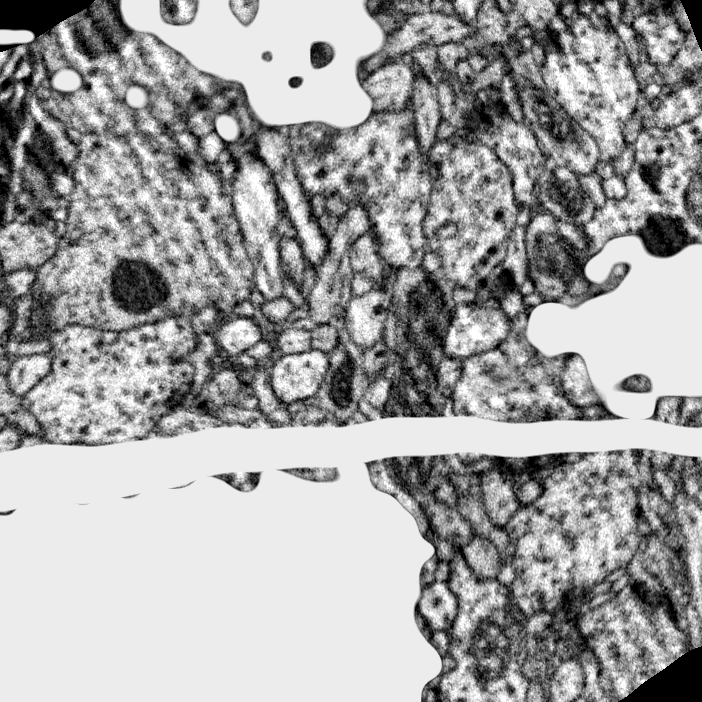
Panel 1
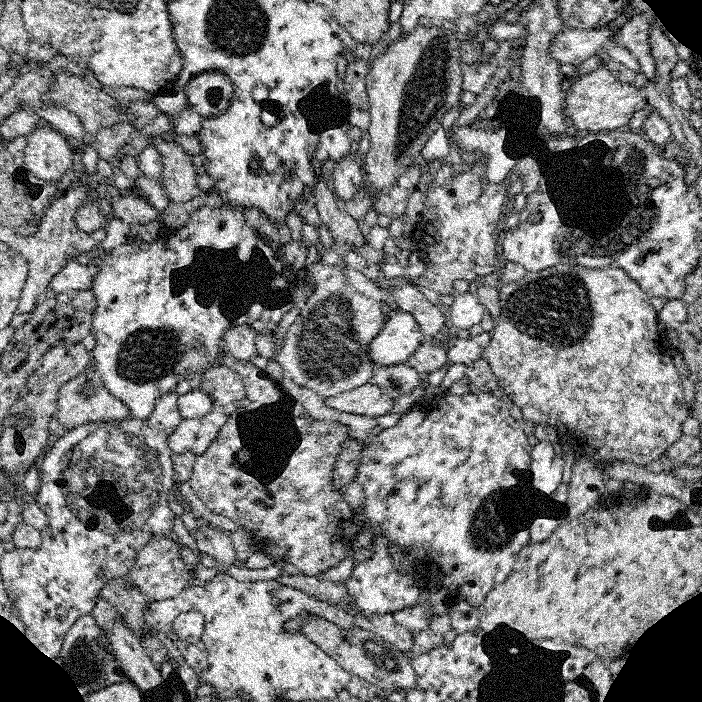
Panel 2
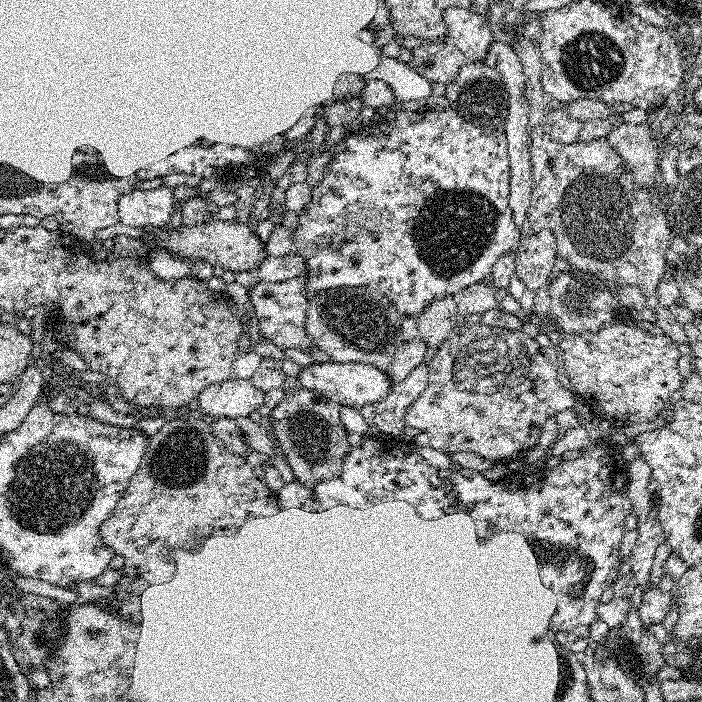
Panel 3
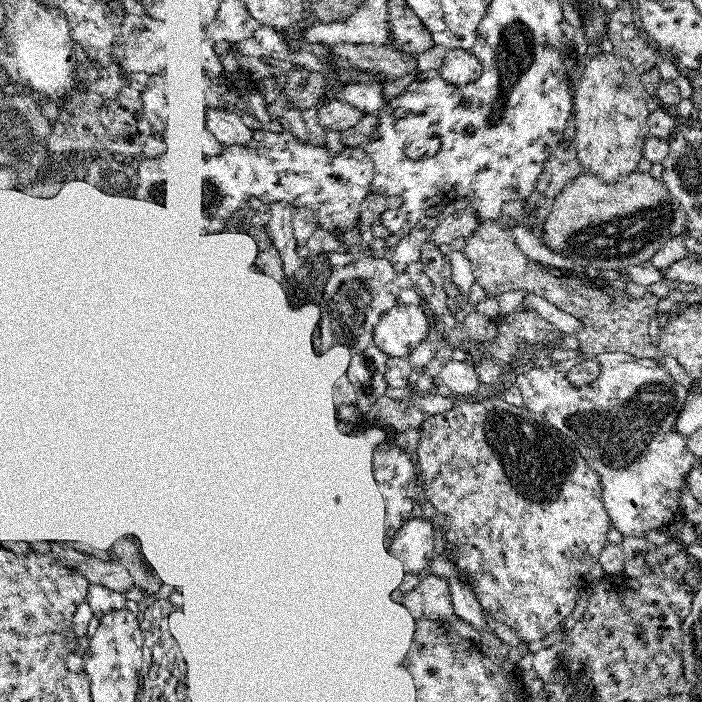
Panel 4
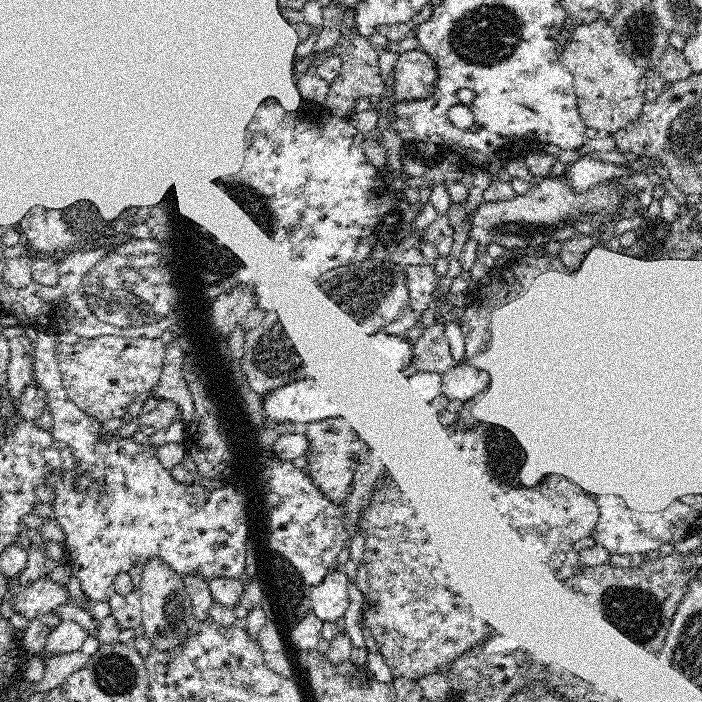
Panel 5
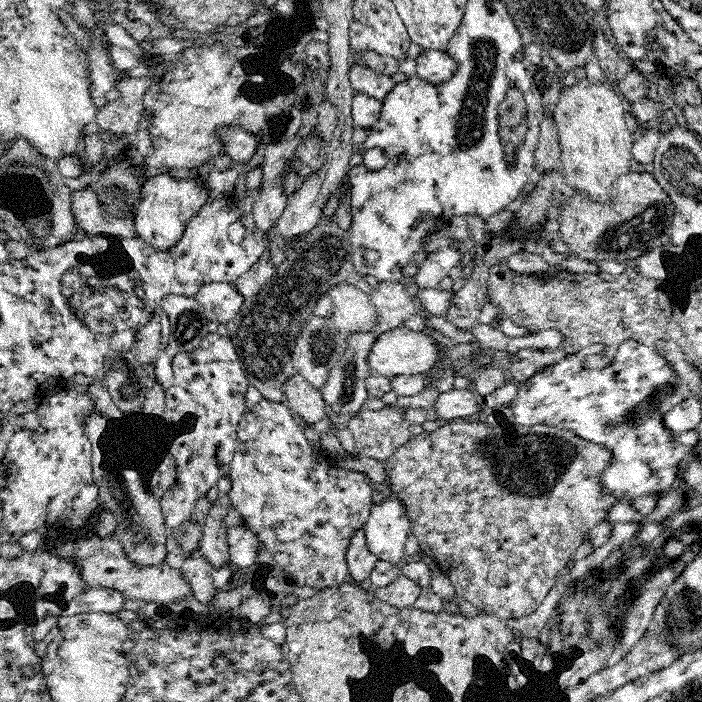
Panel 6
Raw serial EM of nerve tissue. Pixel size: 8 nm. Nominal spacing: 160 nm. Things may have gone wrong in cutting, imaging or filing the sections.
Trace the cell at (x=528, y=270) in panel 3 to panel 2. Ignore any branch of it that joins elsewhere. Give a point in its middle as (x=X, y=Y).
(x=84, y=398)

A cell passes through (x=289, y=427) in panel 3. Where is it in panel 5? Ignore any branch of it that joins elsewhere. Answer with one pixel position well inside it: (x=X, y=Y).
(x=335, y=451)

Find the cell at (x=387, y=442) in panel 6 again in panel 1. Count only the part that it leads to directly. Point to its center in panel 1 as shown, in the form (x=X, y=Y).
(x=292, y=261)

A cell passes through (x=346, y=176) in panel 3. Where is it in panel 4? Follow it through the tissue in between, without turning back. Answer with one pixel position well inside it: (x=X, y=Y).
(x=208, y=196)

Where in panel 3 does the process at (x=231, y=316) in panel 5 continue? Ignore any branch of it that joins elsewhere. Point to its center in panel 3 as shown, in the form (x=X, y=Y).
(x=439, y=318)

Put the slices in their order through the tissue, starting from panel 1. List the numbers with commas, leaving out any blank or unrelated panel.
1, 6, 4, 2, 5, 3

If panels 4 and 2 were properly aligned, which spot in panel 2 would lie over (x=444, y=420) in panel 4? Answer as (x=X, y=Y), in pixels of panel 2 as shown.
(x=487, y=355)

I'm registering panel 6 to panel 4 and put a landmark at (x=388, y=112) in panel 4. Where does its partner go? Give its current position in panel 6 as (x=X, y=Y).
(x=375, y=116)

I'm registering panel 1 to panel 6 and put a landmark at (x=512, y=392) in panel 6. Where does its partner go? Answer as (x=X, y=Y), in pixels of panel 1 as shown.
(x=194, y=360)

